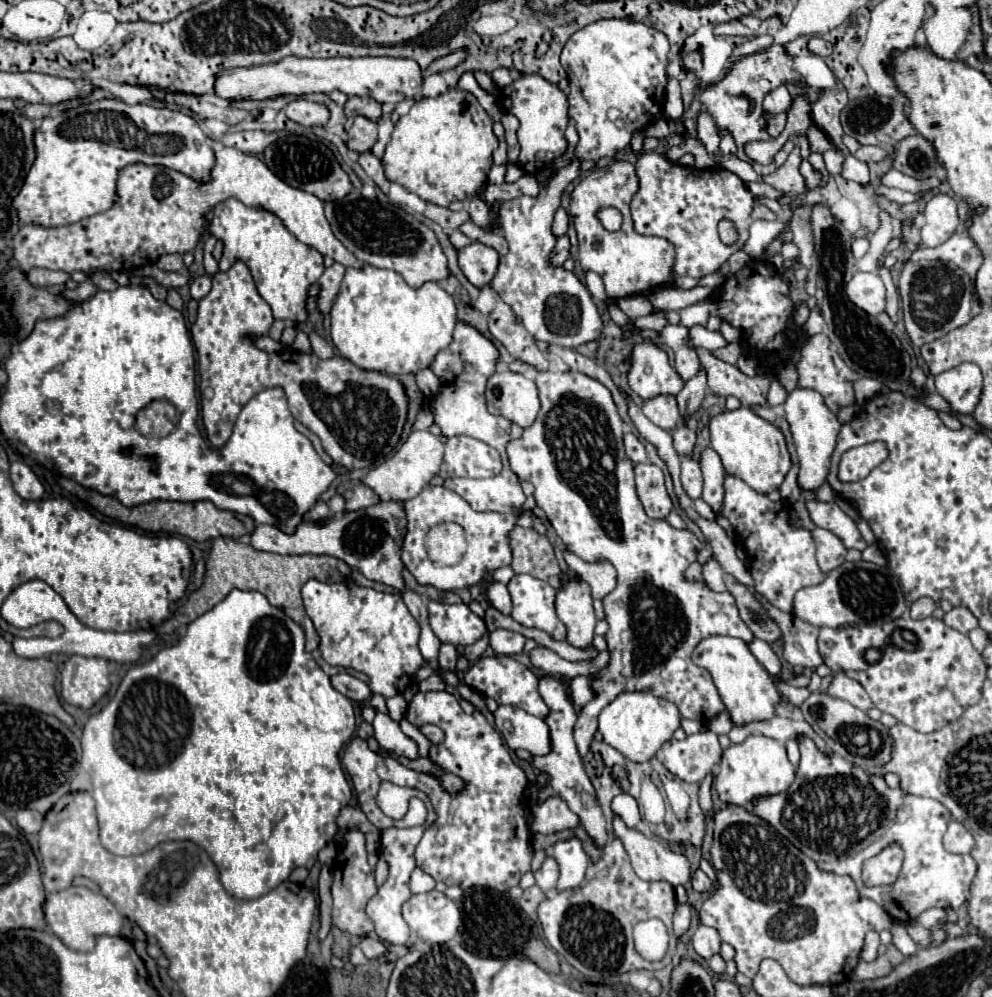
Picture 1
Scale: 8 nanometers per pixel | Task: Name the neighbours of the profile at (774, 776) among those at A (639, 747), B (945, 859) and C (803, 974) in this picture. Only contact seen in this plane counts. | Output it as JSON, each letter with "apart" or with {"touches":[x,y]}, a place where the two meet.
{"A":"apart","B":{"touches":[777,792]},"C":{"touches":[736,804]}}

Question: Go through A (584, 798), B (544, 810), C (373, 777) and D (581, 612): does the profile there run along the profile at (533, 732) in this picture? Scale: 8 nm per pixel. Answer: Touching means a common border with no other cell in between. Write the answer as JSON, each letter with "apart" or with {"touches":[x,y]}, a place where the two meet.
{"A":{"touches":[549,739]},"B":"apart","C":{"touches":[503,739]},"D":"apart"}

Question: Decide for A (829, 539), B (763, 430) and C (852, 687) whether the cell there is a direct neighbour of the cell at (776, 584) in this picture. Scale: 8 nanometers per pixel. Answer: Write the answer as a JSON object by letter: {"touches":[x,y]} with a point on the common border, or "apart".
{"A":{"touches":[815,555]},"B":{"touches":[746,483]},"C":"apart"}

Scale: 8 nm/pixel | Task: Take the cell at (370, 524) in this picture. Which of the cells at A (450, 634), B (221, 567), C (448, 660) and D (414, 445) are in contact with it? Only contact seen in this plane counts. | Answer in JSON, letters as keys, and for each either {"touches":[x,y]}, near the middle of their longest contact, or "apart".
{"A":{"touches":[429,625]},"B":{"touches":[299,554]},"C":{"touches":[437,658]},"D":{"touches":[393,499]}}

